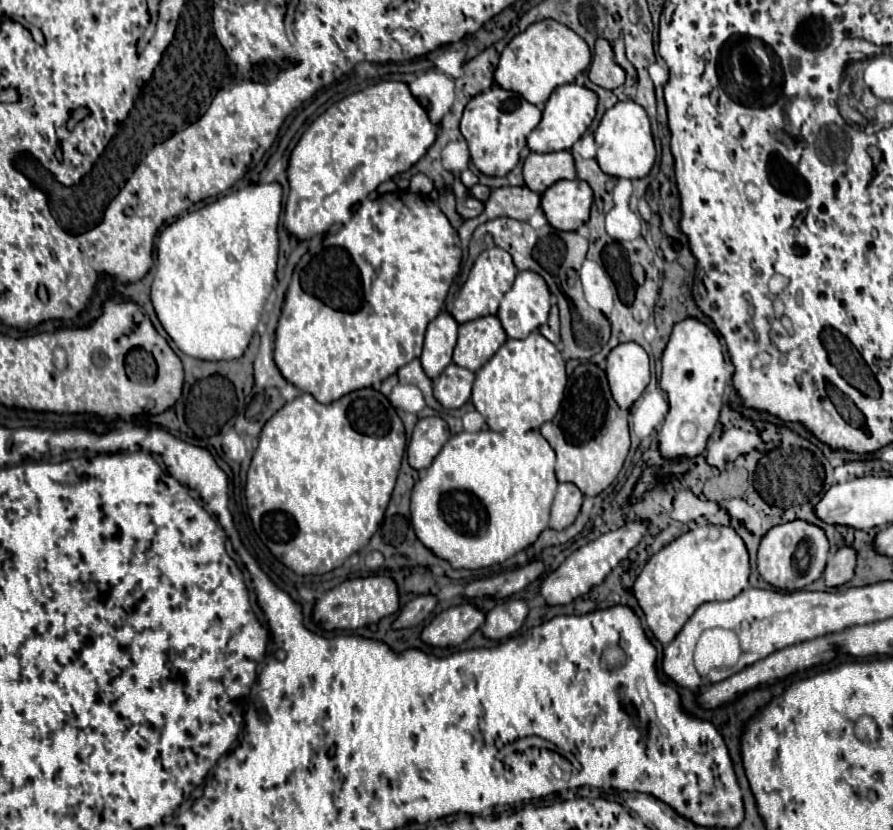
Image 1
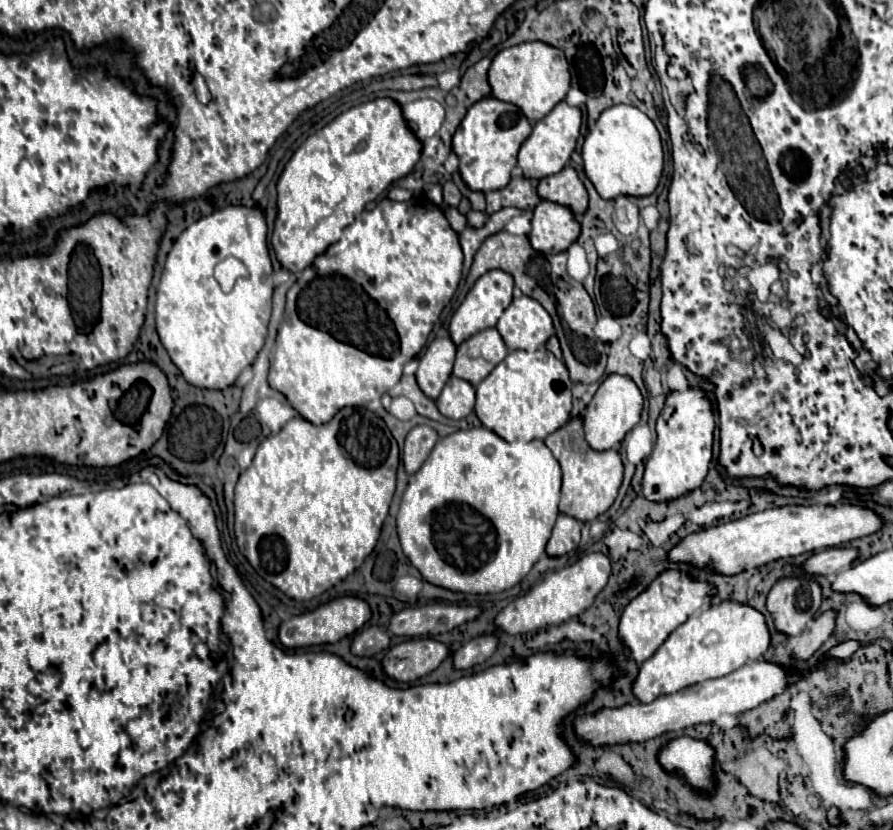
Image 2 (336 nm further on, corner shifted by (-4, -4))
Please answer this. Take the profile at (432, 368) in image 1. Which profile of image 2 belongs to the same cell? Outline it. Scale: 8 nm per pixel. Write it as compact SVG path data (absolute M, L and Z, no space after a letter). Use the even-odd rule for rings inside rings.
M449 337L435 339L427 347L425 355L419 359L419 369L417 369L415 377L417 377L419 389L429 399L437 399L443 385L451 377L455 351L457 351L457 347L453 345L453 341Z

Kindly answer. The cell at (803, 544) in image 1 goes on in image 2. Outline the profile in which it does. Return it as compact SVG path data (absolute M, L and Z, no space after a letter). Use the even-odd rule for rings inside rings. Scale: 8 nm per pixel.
M795 577L781 579L773 585L773 589L767 597L767 611L773 617L775 629L787 637L801 635L803 629L807 627L807 623L813 621L819 607L821 607L821 587L811 577L809 577L809 581L799 581Z

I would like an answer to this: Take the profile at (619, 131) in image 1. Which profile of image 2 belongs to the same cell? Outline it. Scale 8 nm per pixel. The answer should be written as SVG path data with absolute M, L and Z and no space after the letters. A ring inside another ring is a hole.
M613 105L611 109L605 109L585 137L581 157L585 175L603 199L615 199L621 195L651 195L663 173L663 147L659 131L653 121L633 105Z

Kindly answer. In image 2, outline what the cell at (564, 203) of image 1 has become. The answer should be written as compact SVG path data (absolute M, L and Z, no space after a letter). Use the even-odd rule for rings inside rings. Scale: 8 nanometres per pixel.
M541 201L531 217L529 241L537 253L561 253L579 237L575 215L553 201Z

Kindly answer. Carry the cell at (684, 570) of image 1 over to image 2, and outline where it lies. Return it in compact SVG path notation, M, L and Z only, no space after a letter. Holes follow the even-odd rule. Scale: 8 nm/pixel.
M669 569L665 571L657 581L653 581L637 599L633 599L621 619L619 619L619 641L629 651L629 657L641 665L645 659L649 659L659 645L669 637L673 629L677 629L681 623L689 619L695 611L699 611L705 603L709 603L709 585L693 581L691 577Z

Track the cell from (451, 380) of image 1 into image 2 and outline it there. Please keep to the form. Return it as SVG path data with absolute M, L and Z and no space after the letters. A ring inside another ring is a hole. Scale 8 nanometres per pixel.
M449 377L443 387L437 407L449 419L463 419L473 411L475 405L475 387L459 377Z

